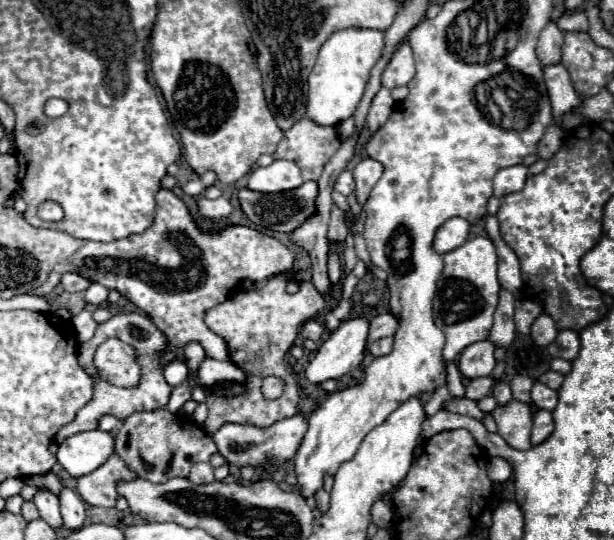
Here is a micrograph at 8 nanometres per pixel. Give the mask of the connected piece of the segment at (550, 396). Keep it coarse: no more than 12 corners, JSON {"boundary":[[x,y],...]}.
{"boundary":[[534,383],[532,403],[552,411],[558,393],[546,385]]}

